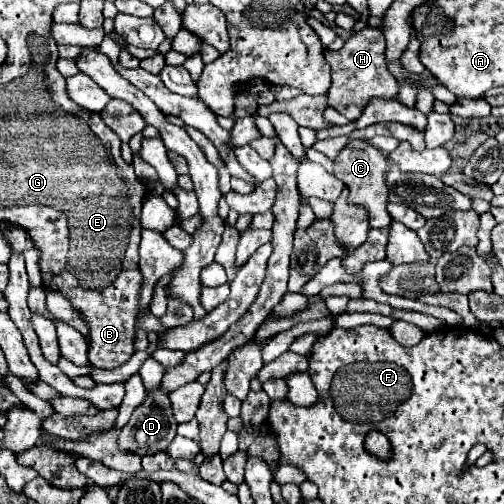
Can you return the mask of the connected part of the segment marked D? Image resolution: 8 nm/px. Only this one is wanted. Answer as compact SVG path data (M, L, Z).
M155 386L151 392L147 392L145 402L137 406L137 410L133 410L131 420L121 428L119 448L125 452L133 452L137 456L165 452L175 438L175 430L177 430L177 420L173 418L173 410L169 406L169 394L161 386Z

